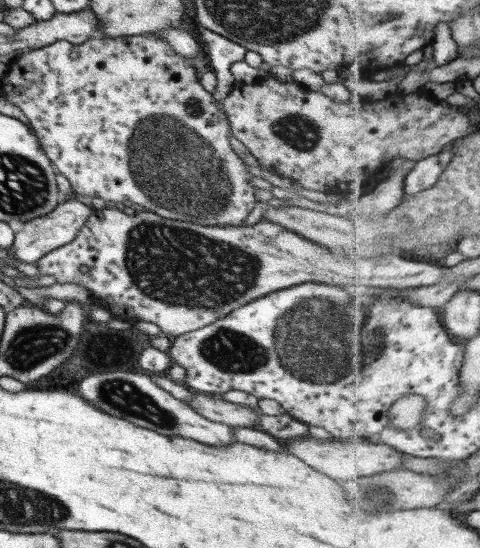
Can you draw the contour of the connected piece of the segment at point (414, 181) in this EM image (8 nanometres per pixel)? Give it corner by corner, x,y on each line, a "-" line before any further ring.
438,155
417,162
414,169
407,175
406,196
413,196
436,187
445,169

